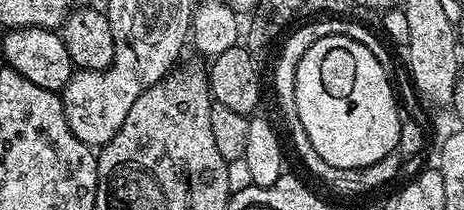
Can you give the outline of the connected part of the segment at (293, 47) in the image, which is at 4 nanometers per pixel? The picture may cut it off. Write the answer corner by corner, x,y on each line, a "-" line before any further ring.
325,18
322,22
305,22
298,30
292,30
293,29
290,29
288,33
284,35
284,38
286,37
285,43
282,44
281,51
277,54
277,63
273,66
273,90
277,93
277,102
281,105
282,116
285,117
286,131
284,130
284,133
287,135
288,145
291,147
291,150
291,145
293,145
293,150
301,157
302,164
305,165
315,177
322,178
323,181
330,182
331,185
338,186
339,189
346,190
349,194
357,194
360,190
369,190
372,186
383,185
388,178
395,177
397,169
403,165
403,159
400,153
394,152
388,154
382,162
376,162
375,164
364,166
358,170
335,168
331,164
327,164
327,160
323,160
323,156
319,156
319,152
315,152
315,148
311,148
311,144
307,140
307,132
303,128
303,120
299,120
297,109
293,106
293,73
299,68
299,60
303,60
303,52
307,52
307,48
311,48
311,44
315,44
315,40
323,40
323,36
342,34
348,38
353,38
359,44
363,44
363,48
367,48
371,51
380,62
384,63
390,61
390,47
386,45
380,37
377,39
367,27
360,26
357,22
348,22
345,18

